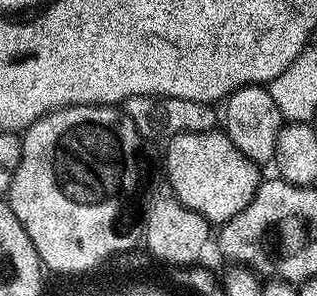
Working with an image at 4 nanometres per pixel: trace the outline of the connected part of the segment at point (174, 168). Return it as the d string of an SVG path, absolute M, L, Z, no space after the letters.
M221 129L203 134L177 134L166 146L166 178L170 181L169 193L176 195L180 204L200 212L211 224L232 220L258 190L259 163L248 160L236 144Z

